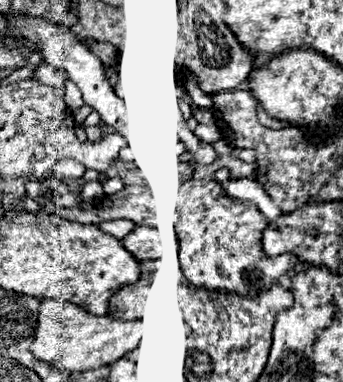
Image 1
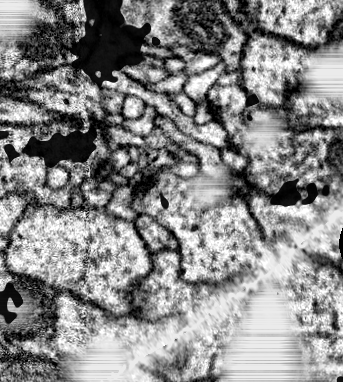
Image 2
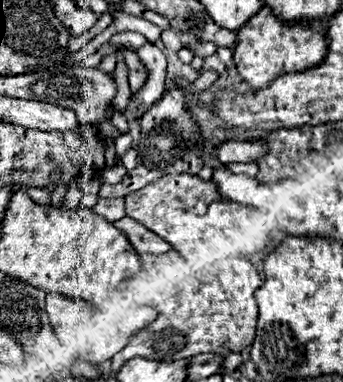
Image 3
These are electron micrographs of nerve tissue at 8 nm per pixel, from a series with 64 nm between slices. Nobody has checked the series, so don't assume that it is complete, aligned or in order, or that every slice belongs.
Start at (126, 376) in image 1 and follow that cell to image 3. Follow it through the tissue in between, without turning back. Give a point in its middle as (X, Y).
(151, 380)

